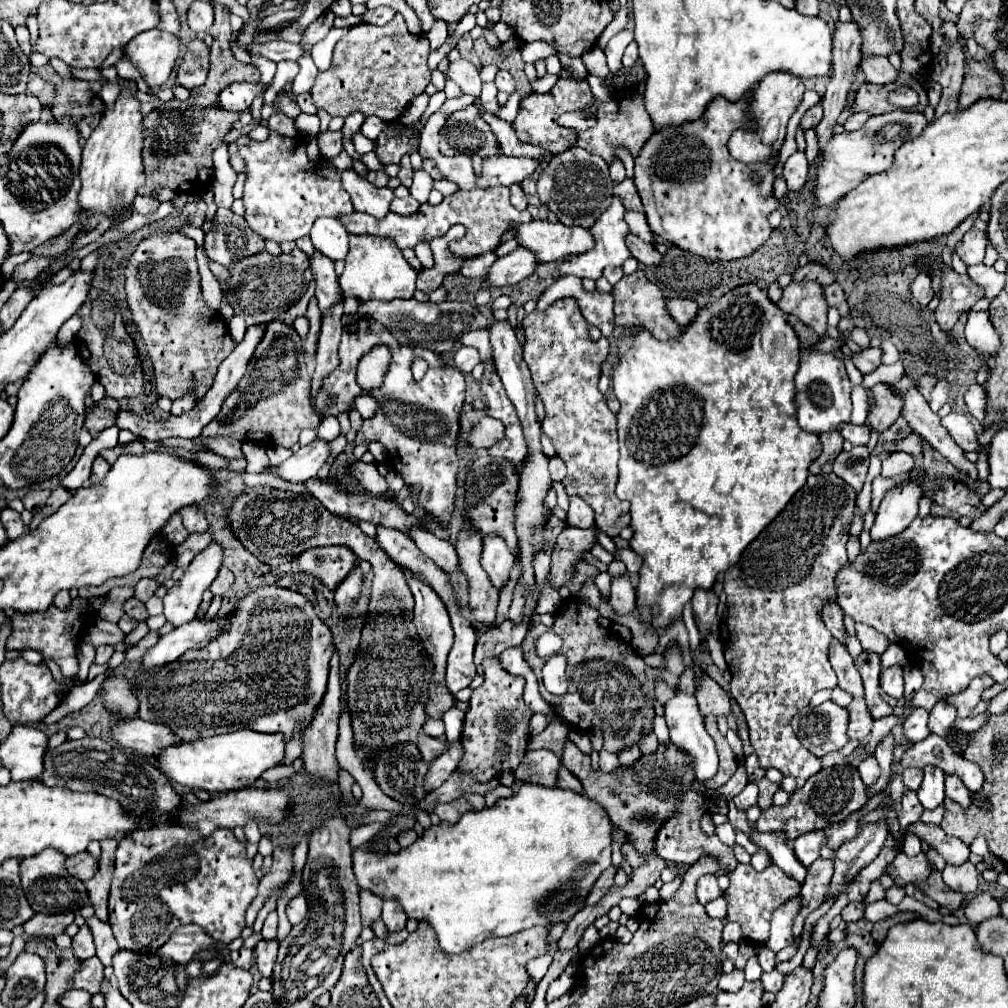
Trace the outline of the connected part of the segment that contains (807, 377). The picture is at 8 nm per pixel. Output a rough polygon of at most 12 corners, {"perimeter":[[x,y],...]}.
{"perimeter":[[801,353],[797,419],[813,433],[851,419],[851,381],[833,353]]}

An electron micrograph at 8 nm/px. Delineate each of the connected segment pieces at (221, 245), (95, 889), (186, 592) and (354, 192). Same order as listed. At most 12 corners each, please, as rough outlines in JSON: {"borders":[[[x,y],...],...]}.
{"borders":[[[217,209],[205,235],[209,259],[227,265],[265,249],[243,217]],[[117,841],[101,843],[99,871],[85,883],[95,917],[109,919],[107,899]],[[215,541],[163,597],[167,621],[197,615],[215,581],[223,549]],[[355,171],[343,173],[343,187],[357,211],[383,219],[393,191],[375,189]]]}

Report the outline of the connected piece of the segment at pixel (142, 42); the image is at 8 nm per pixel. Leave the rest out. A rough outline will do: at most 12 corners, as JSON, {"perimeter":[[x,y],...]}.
{"perimeter":[[151,29],[125,45],[125,59],[159,87],[179,55],[173,33]]}

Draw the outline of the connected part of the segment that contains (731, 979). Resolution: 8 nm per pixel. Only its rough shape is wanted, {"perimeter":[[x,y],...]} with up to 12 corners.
{"perimeter":[[731,971],[721,977],[719,991],[735,993],[743,987],[743,971]]}

